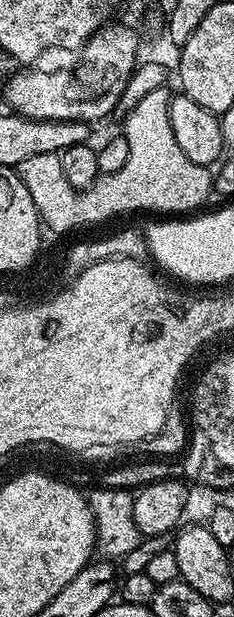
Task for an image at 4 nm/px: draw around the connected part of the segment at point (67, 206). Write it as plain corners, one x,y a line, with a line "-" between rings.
167,88
154,89
150,91
148,95
143,96
138,101
137,105
133,109
127,110
126,116
128,117
124,121
124,129
122,129
122,135
126,139
126,143
130,143
130,155
126,159
124,166
119,171
113,173
106,173
97,177
95,183
89,185
87,189
78,191
76,186
69,183
64,177
64,172
60,166
60,157
54,153
47,153
46,155
34,155
31,159
26,159
18,167
18,172
22,183
26,183
26,191
30,191
30,199
34,199
34,207
40,212
41,222
45,226
48,225
56,233
68,233
71,229
76,229
79,225
96,225
99,221
108,221
111,217
116,217
119,213
132,213
135,209
157,209
160,215
184,215
189,211
187,209
194,209
190,211
196,211
200,208
199,205
203,203
208,197
208,192
211,194
214,189
214,177
211,172
205,166
199,165
198,163
190,163
190,159
186,159
186,154
182,151
182,147
178,147
178,139
174,139
174,131
170,131
170,115
168,114
168,107
170,104
170,93
167,93

